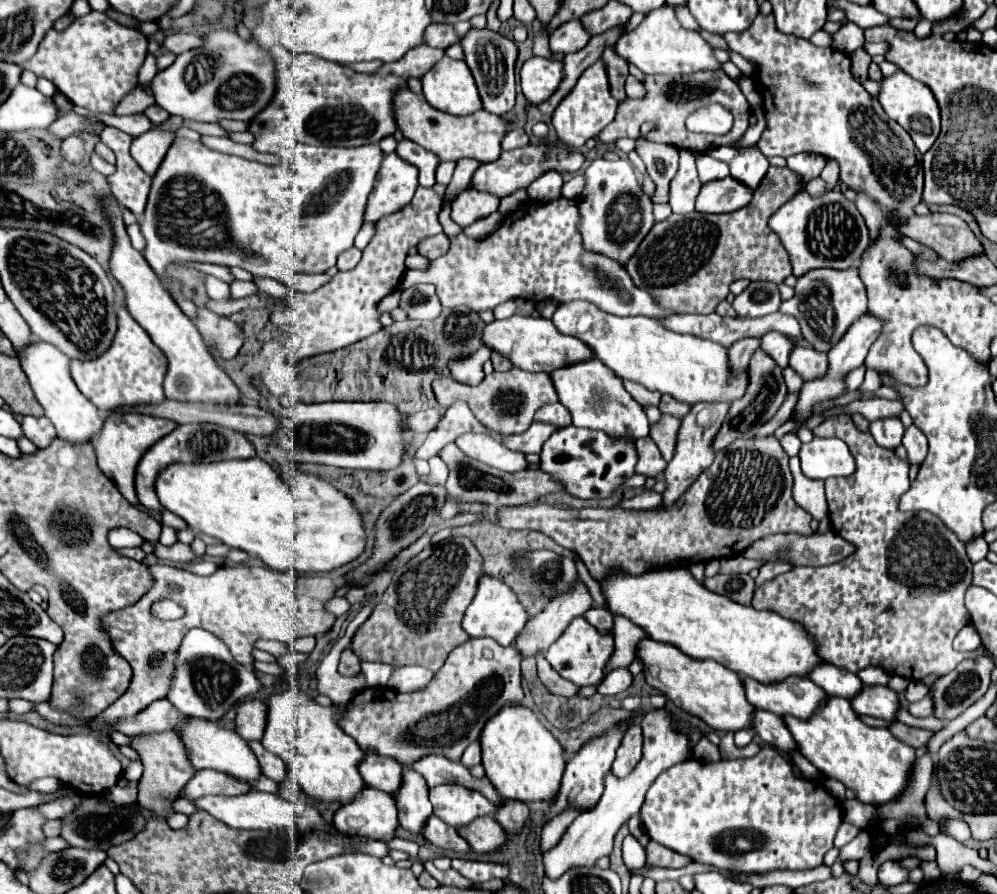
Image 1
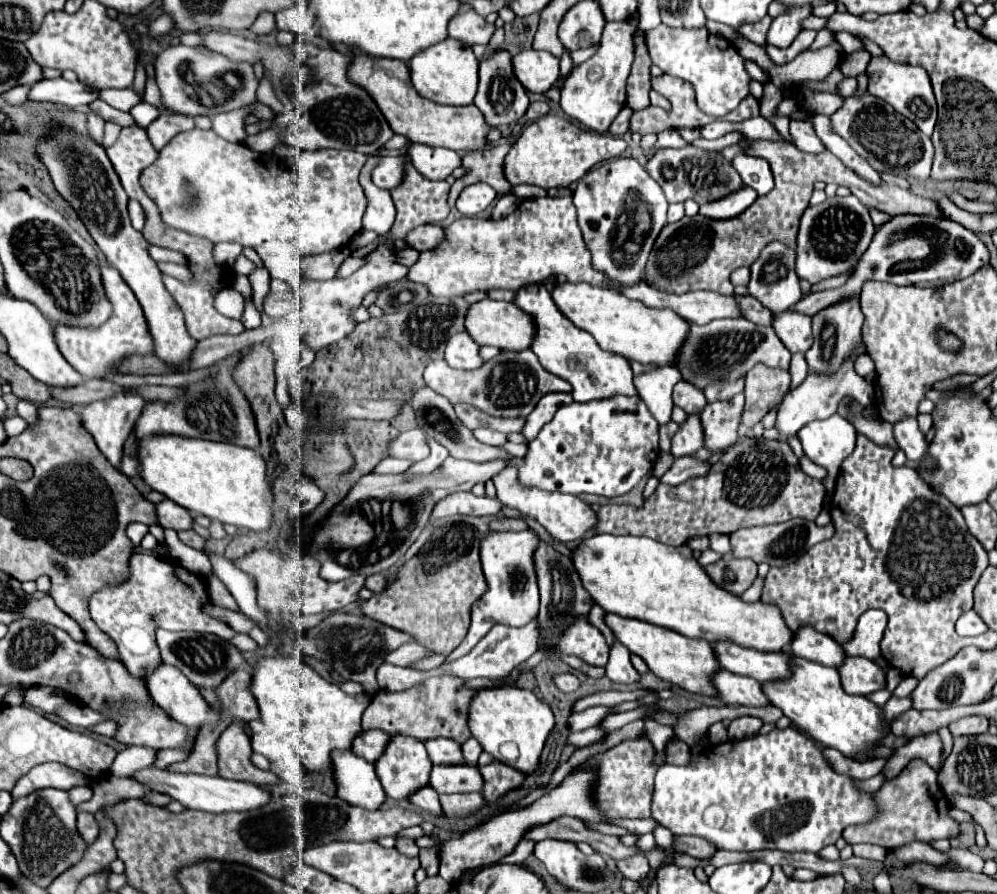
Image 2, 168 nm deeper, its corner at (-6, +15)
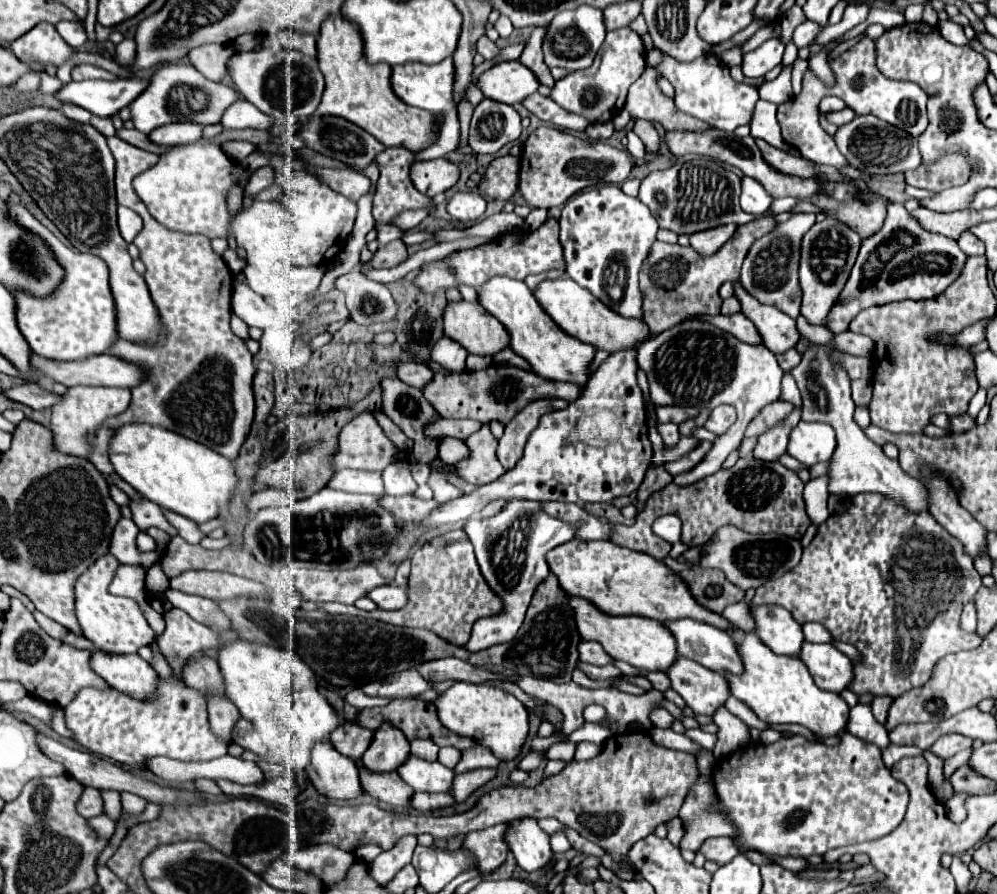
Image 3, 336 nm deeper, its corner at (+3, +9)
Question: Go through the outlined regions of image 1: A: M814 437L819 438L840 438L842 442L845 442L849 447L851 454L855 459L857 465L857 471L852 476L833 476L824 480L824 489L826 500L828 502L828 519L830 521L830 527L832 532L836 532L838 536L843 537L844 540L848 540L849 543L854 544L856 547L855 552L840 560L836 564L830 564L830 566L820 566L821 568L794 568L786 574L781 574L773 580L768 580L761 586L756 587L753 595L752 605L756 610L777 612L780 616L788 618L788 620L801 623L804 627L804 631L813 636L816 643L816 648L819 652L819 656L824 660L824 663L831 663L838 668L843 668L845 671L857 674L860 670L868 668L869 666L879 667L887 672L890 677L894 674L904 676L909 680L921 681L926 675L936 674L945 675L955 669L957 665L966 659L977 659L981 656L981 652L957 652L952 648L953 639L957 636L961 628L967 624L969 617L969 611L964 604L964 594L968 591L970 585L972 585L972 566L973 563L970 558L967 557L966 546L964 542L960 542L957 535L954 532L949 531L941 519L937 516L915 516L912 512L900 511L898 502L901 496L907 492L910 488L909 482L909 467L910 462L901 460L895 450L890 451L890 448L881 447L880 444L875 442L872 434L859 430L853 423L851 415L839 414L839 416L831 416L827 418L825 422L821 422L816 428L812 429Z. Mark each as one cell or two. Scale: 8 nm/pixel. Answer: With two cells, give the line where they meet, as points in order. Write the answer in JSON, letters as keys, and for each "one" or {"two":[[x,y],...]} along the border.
{"A":"one"}

